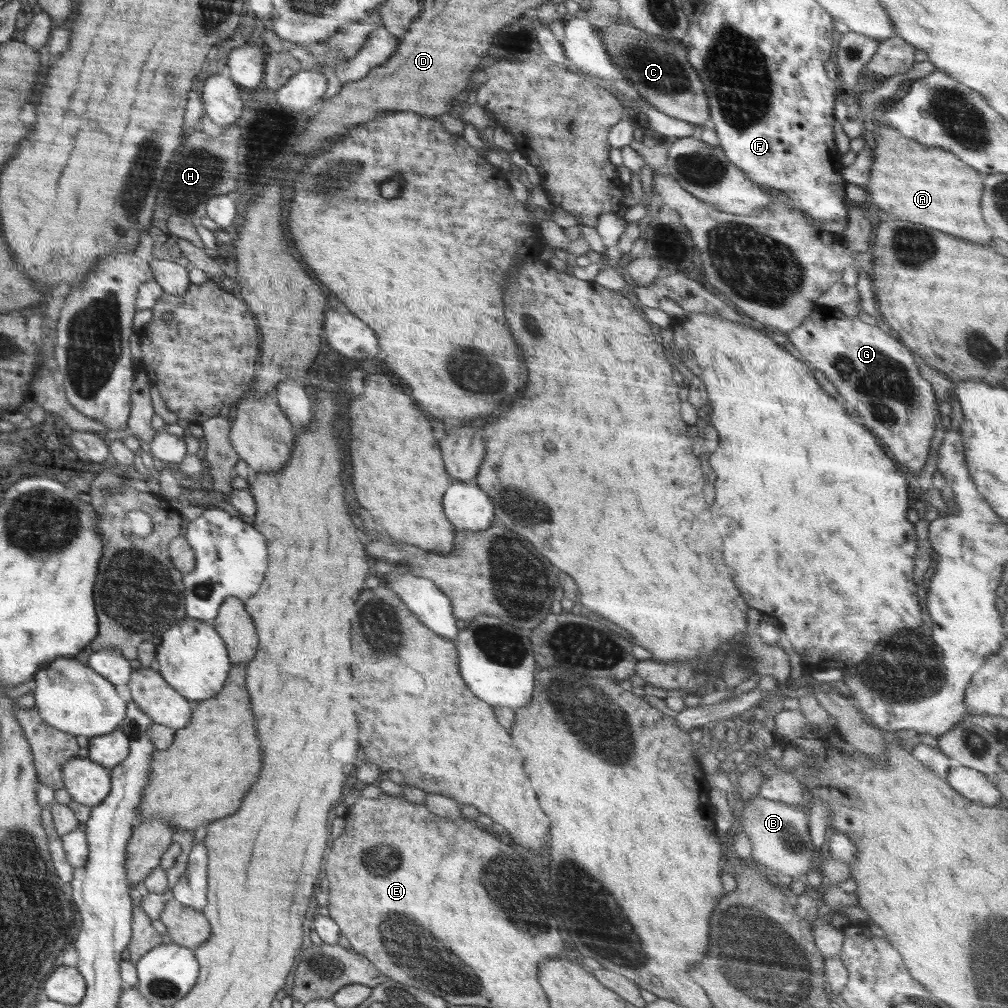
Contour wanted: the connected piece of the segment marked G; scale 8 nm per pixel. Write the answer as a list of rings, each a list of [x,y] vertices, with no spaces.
[[[820,303],[812,310],[802,324],[792,329],[789,347],[799,358],[810,364],[836,386],[842,398],[858,410],[864,426],[870,429],[888,451],[892,460],[899,463],[911,474],[918,474],[924,468],[930,450],[930,440],[936,426],[937,405],[932,384],[926,381],[916,365],[917,357],[912,350],[904,348],[905,344],[894,335],[882,331],[878,325],[869,325],[858,317],[844,314],[841,308]]]

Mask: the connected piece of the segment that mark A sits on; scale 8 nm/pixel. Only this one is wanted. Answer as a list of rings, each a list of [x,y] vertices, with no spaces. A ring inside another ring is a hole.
[[[890,128],[874,131],[874,156],[866,185],[868,194],[872,196],[870,202],[874,204],[868,202],[868,205],[878,206],[886,212],[894,210],[894,216],[900,220],[924,224],[964,240],[984,244],[992,238],[992,230],[980,214],[982,178],[986,176],[964,164],[953,152],[924,148],[925,144]]]

